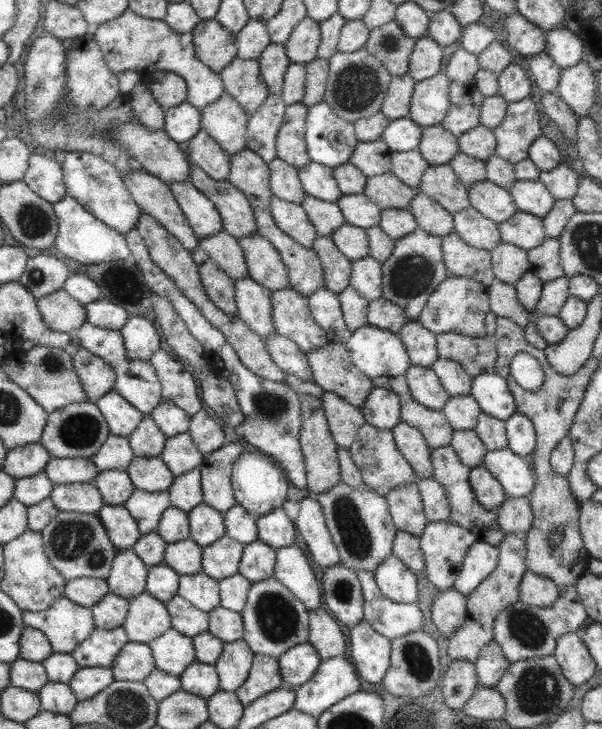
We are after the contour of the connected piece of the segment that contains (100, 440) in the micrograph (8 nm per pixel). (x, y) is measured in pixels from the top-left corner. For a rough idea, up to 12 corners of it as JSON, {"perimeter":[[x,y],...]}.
{"perimeter":[[97,403],[50,413],[41,442],[55,458],[92,458],[110,434]]}

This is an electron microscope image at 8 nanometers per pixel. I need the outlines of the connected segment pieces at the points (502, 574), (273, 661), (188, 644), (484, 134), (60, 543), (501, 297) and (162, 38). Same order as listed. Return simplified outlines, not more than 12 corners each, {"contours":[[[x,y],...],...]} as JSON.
{"contours":[[[507,533],[500,561],[467,595],[470,616],[448,656],[477,662],[497,617],[518,601],[525,539]],[[257,654],[236,690],[246,707],[284,685],[279,659]],[[171,627],[148,644],[156,668],[179,677],[197,661],[194,637]],[[479,125],[458,137],[460,152],[487,161],[496,154],[494,129]],[[60,511],[42,531],[67,580],[110,577],[119,548],[98,515]],[[490,284],[490,308],[525,328],[529,314],[518,302],[515,284]],[[130,8],[93,28],[116,74],[174,71],[201,112],[226,92],[194,34]]]}

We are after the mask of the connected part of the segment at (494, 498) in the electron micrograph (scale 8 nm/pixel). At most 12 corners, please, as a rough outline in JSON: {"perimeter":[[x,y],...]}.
{"perimeter":[[484,465],[471,469],[478,501],[498,511],[509,497],[502,482]]}

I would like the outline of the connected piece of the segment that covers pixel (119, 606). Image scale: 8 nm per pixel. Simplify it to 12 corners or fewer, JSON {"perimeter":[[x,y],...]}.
{"perimeter":[[109,592],[92,610],[96,628],[124,626],[130,599]]}

